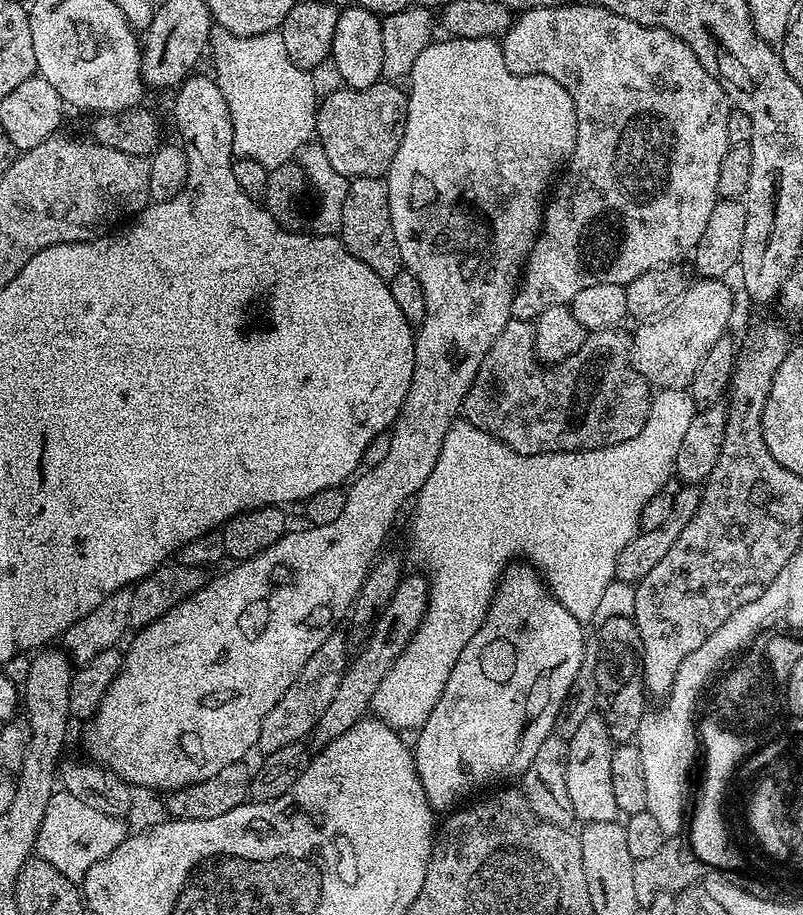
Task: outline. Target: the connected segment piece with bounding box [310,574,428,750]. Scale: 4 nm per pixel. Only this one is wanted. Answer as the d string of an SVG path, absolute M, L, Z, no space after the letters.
M424 574L419 575L405 575L401 579L398 590L394 590L394 598L390 598L388 605L380 611L371 634L357 651L361 652L351 657L342 682L338 682L338 691L335 692L334 699L330 701L330 706L326 706L326 711L323 712L322 718L318 718L316 728L312 732L310 743L313 744L313 749L326 747L331 740L337 740L346 730L350 730L350 726L369 715L378 686L382 686L386 674L406 650L428 609L428 577Z

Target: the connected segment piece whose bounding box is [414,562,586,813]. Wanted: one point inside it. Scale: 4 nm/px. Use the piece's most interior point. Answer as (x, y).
(502, 699)

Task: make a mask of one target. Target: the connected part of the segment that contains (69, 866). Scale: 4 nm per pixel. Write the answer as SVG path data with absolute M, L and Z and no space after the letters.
M63 790L52 793L50 802L46 806L46 814L42 814L42 826L36 839L35 851L39 859L50 862L58 874L73 882L83 881L84 875L94 862L102 862L106 854L110 854L124 840L126 829L123 819L101 814L99 810L86 806L74 798L74 794Z

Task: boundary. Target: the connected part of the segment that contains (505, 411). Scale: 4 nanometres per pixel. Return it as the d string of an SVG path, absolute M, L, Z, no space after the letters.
M515 318L508 320L502 334L498 334L498 338L494 338L486 358L482 358L482 366L478 366L478 374L474 378L470 390L464 396L463 419L469 420L478 430L486 430L486 434L490 434L501 440L506 446L510 446L510 450L527 456L546 454L547 452L589 452L599 448L609 448L622 442L630 442L630 438L634 438L640 433L642 426L646 426L648 412L652 409L653 393L650 391L648 381L642 378L642 374L634 363L633 341L630 339L629 333L620 331L624 330L604 328L601 332L591 333L586 338L586 342L582 342L580 349L574 354L570 354L570 358L564 360L562 366L545 366L536 354L535 327L526 320Z

